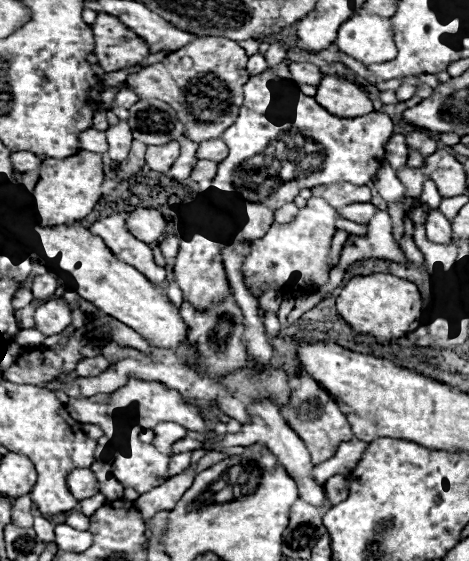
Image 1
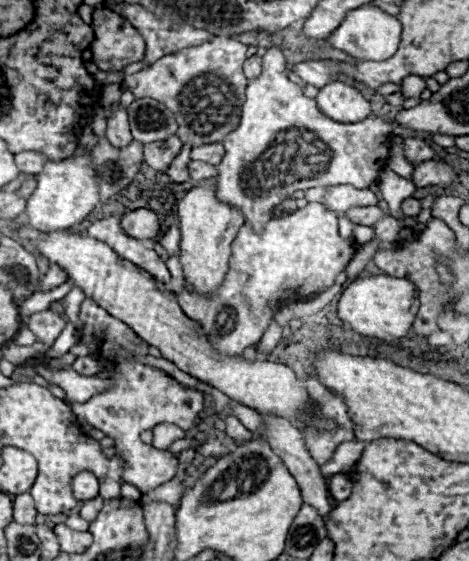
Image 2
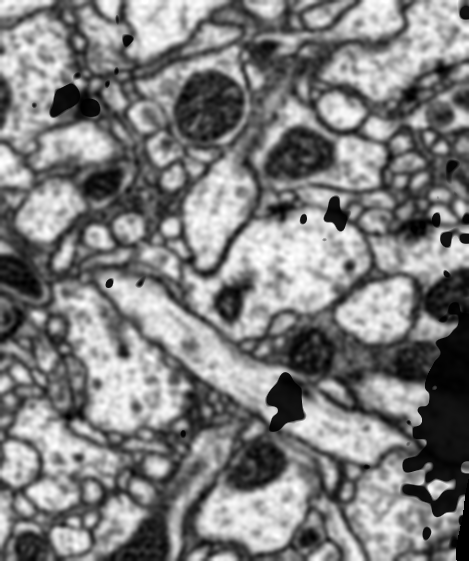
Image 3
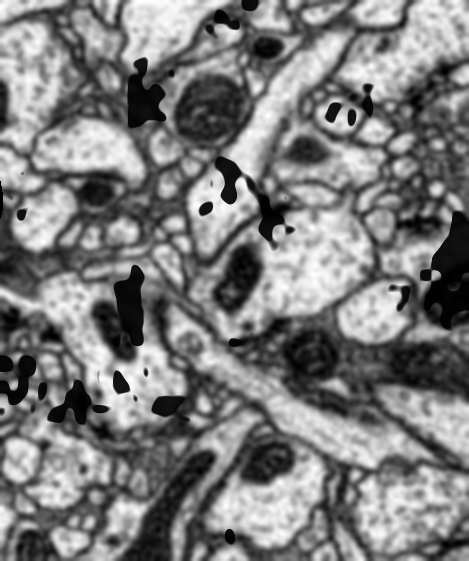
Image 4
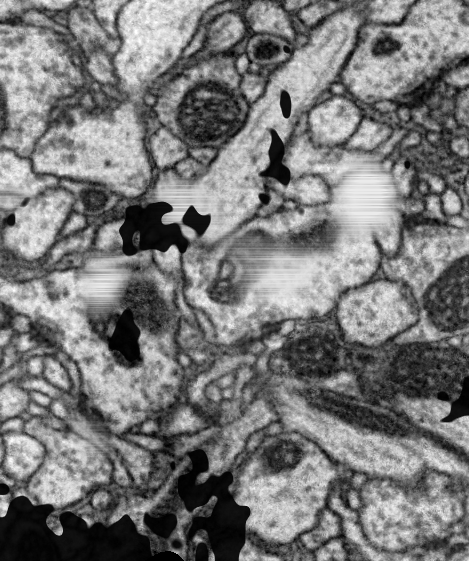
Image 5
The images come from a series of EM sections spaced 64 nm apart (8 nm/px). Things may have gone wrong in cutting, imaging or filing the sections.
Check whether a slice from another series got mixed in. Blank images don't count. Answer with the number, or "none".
none

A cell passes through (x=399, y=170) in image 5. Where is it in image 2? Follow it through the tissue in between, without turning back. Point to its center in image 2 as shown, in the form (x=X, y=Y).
(x=415, y=149)

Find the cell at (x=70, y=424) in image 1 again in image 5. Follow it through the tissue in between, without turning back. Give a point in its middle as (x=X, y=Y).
(x=72, y=468)

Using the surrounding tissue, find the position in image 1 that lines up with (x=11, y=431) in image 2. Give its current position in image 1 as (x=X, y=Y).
(x=11, y=431)

